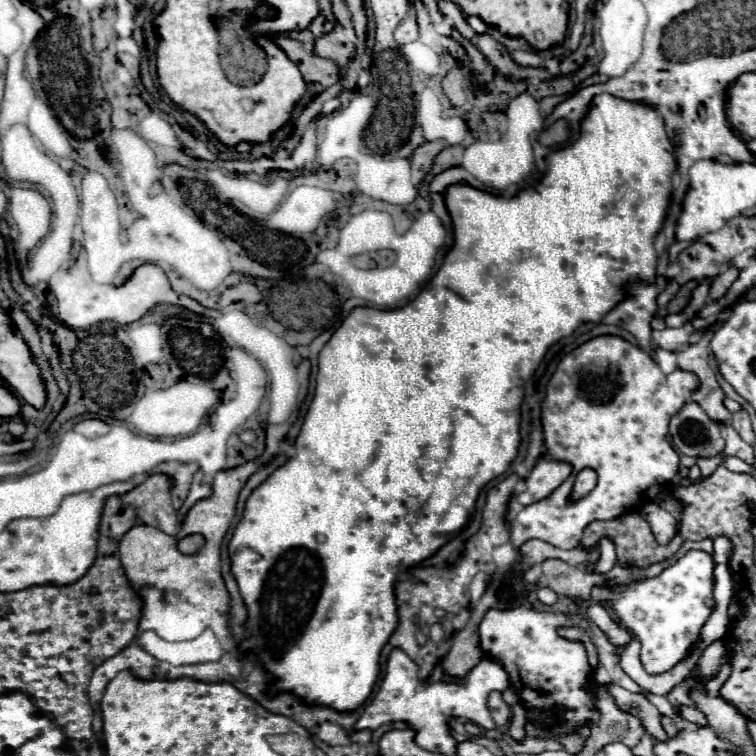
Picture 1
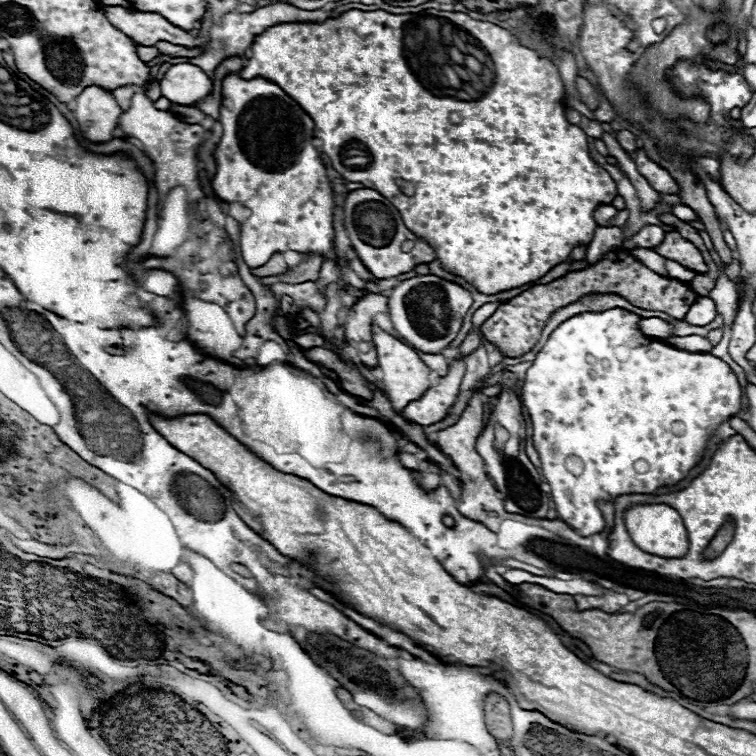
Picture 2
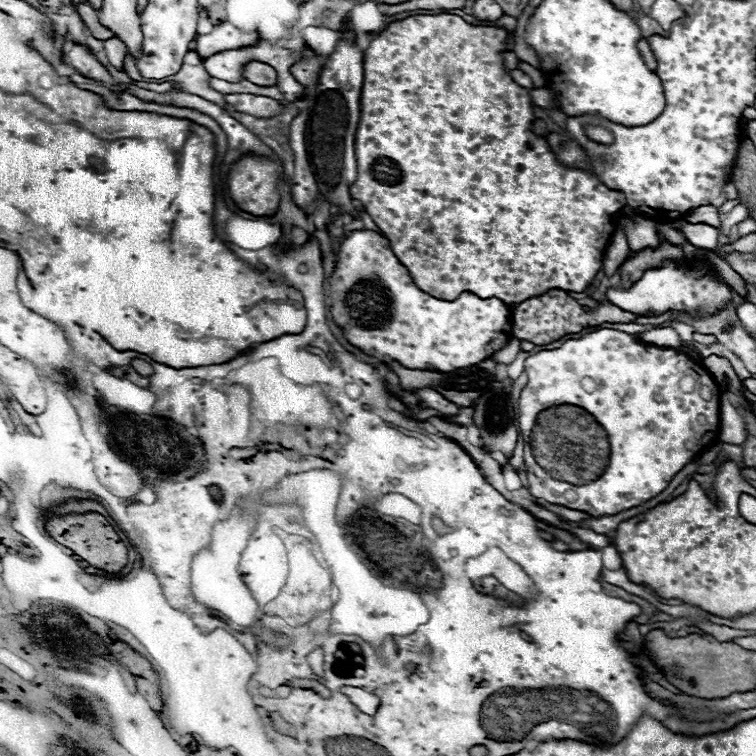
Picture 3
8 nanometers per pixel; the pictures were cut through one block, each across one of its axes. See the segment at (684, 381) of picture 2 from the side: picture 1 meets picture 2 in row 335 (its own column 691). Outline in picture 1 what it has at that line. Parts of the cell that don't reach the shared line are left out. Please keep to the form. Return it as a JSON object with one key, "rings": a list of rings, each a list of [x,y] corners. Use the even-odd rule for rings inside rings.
{"rings":[[[690,550],[674,566],[670,566],[652,580],[644,580],[640,584],[616,588],[616,590],[596,586],[592,590],[592,602],[602,602],[602,600],[610,602],[610,606],[616,610],[620,620],[642,642],[640,658],[646,672],[660,674],[670,670],[676,662],[682,660],[684,652],[690,648],[690,644],[696,642],[702,624],[712,612],[714,606],[712,568],[714,568],[712,554]]]}

